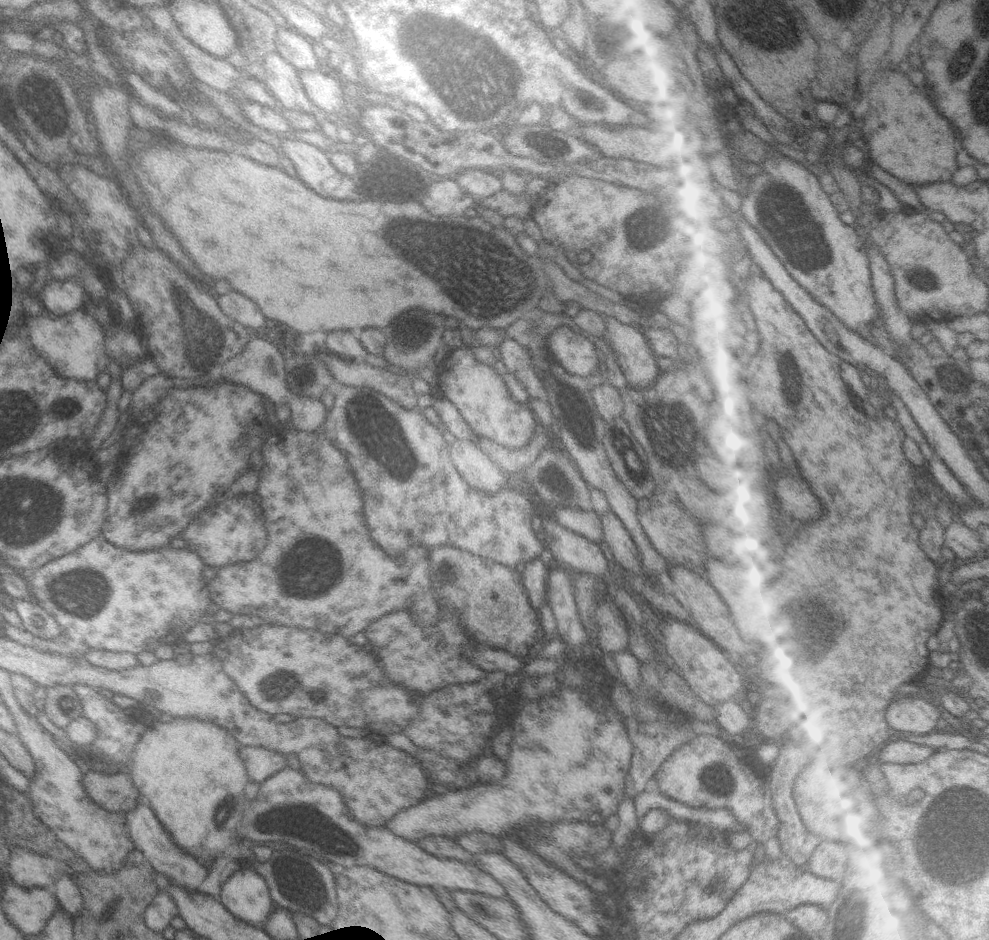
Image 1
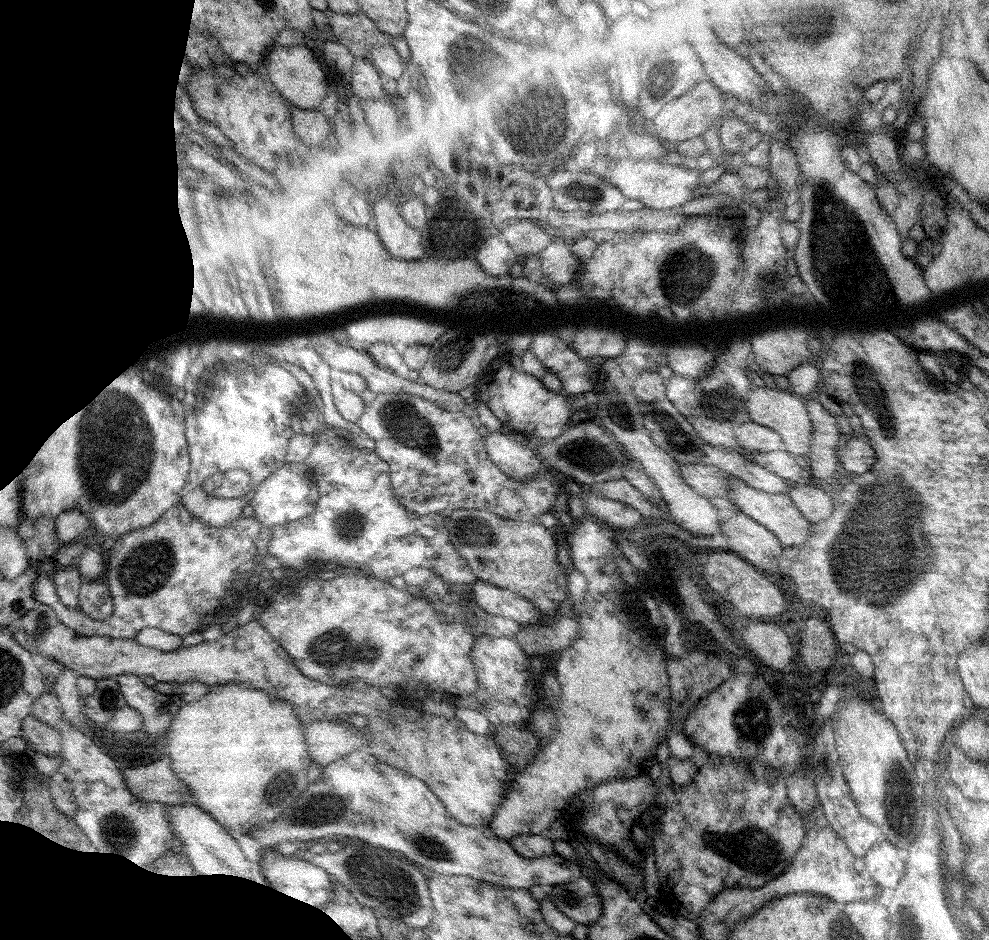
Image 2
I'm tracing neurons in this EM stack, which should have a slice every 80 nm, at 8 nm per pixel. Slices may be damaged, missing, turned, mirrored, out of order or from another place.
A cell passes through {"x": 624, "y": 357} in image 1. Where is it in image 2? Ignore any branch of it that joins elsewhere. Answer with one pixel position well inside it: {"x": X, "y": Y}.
{"x": 689, "y": 359}

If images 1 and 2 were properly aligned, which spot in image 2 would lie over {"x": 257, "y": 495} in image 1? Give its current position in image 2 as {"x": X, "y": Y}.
{"x": 305, "y": 467}

